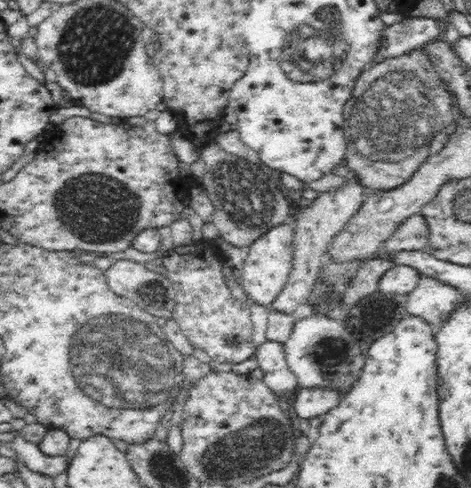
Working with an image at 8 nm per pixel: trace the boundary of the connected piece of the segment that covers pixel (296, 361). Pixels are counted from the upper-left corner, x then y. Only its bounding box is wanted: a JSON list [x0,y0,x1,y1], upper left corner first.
[284,313,366,394]

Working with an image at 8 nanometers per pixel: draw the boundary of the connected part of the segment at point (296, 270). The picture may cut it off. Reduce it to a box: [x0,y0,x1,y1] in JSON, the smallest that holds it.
[268,175,366,315]

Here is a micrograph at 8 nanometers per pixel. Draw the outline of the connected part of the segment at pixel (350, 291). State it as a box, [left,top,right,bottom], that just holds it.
[342,258,394,305]

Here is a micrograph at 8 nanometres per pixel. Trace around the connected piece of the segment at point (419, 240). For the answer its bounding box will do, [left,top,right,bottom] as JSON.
[382,215,428,253]

